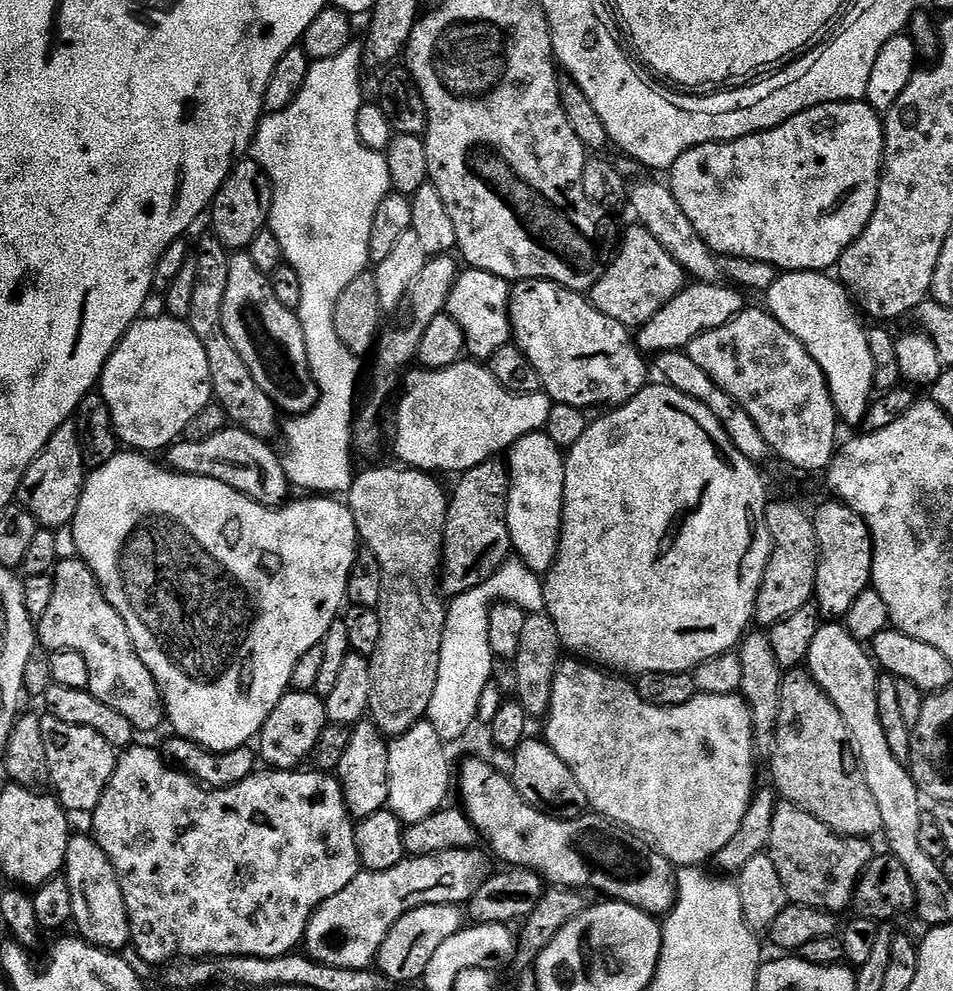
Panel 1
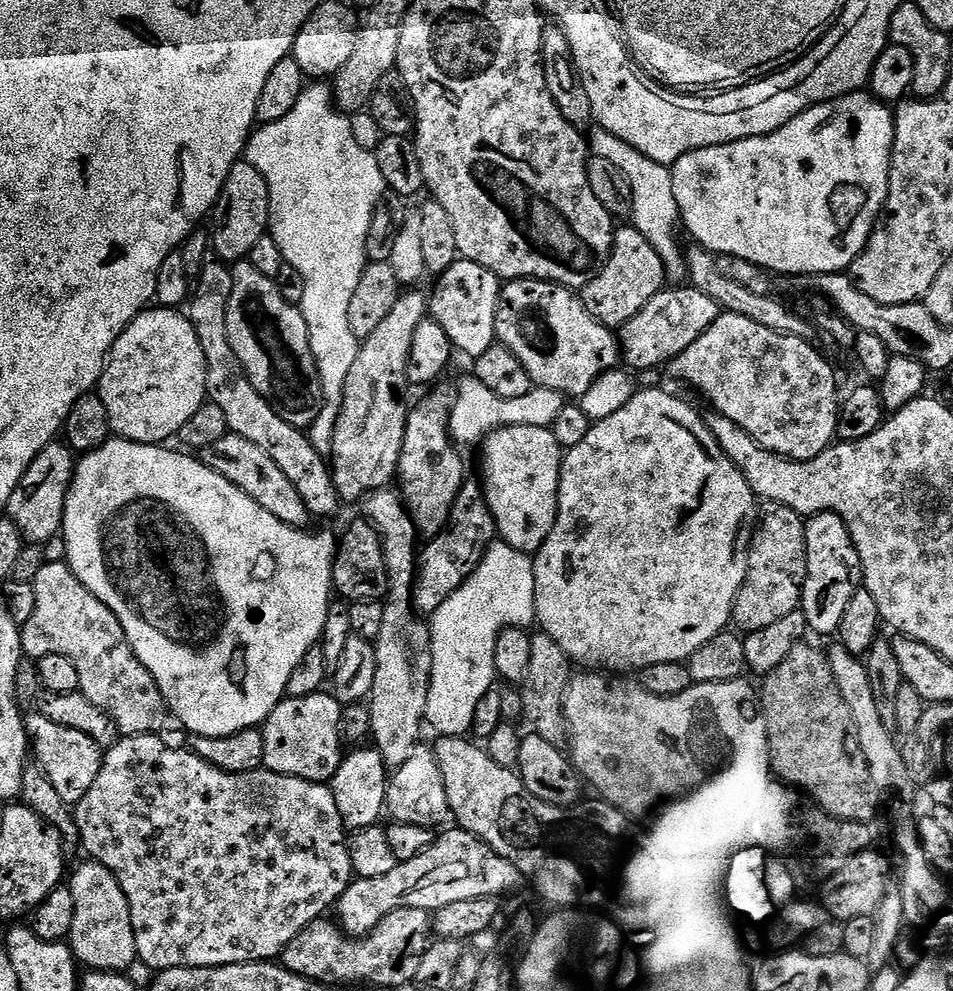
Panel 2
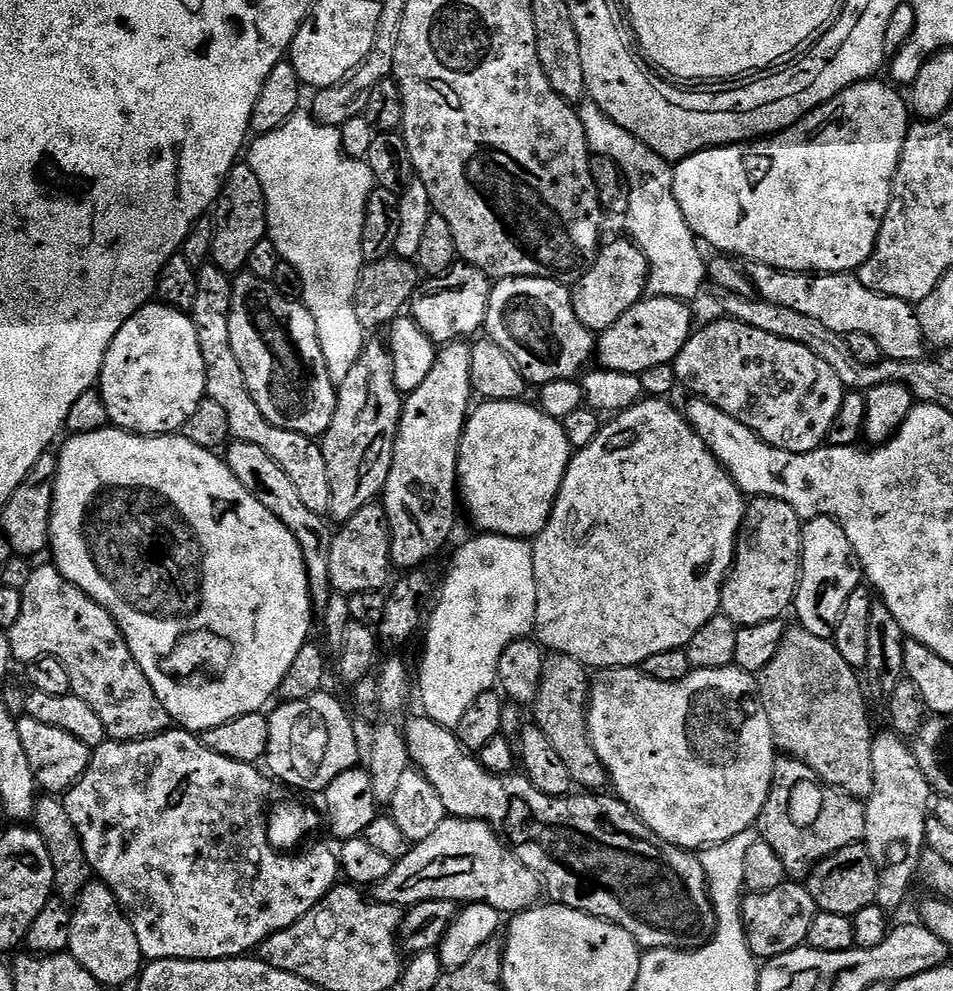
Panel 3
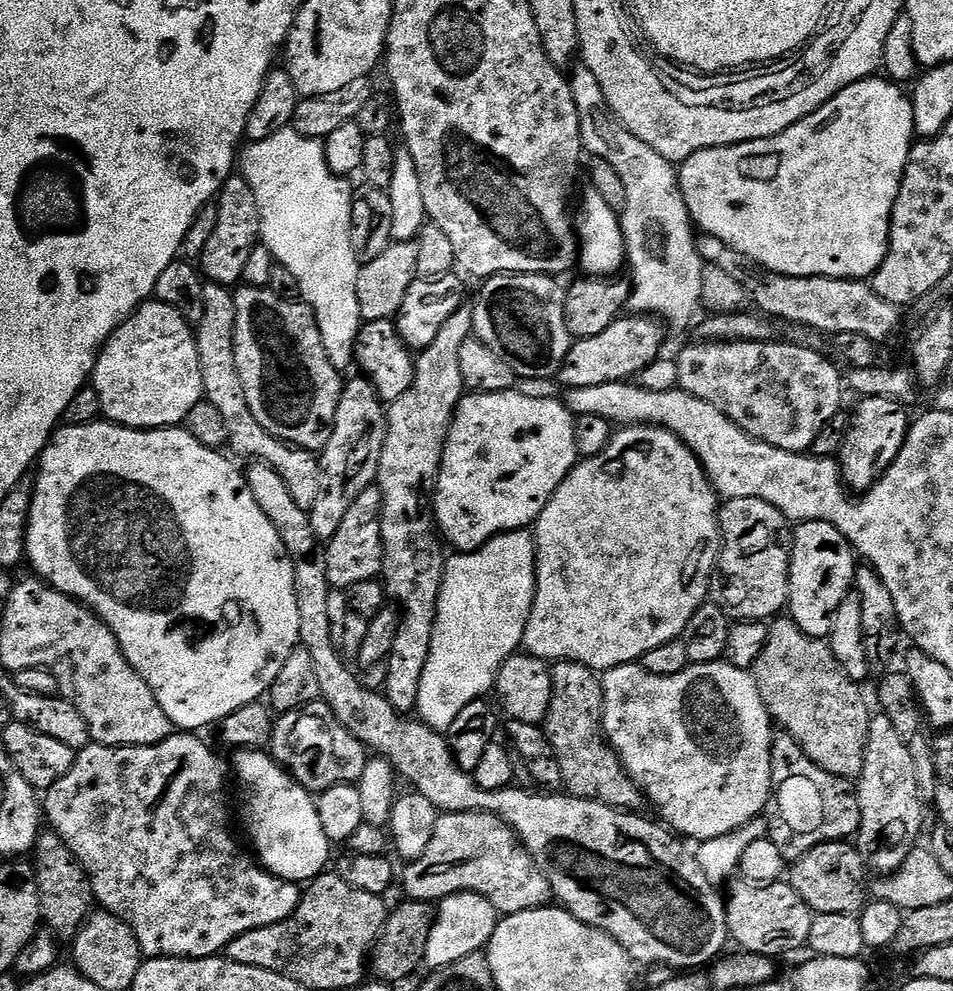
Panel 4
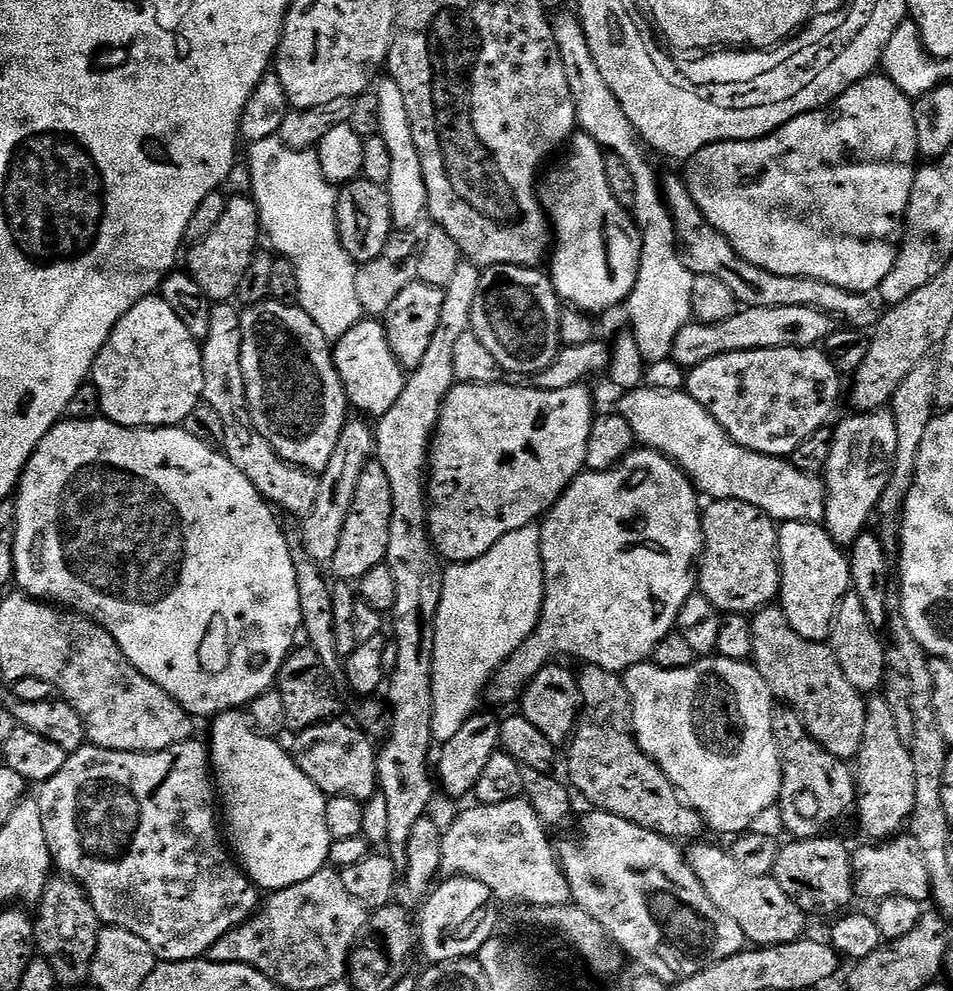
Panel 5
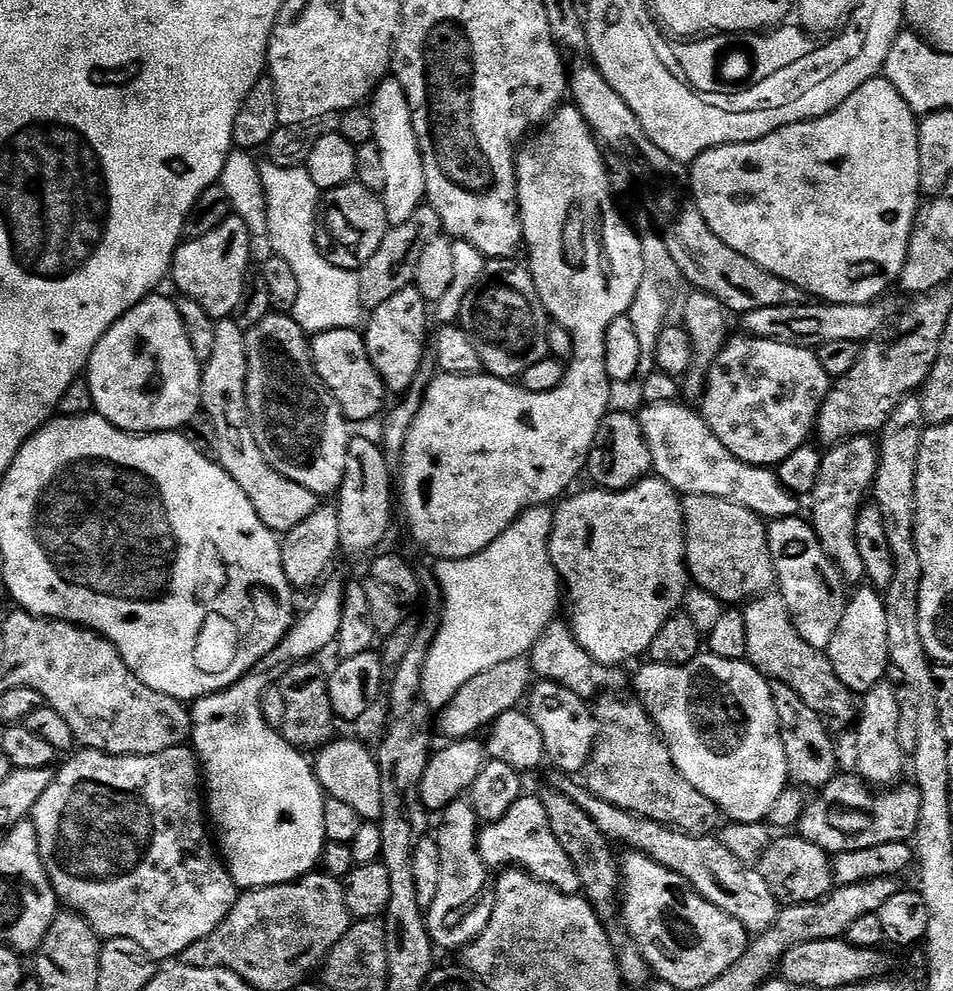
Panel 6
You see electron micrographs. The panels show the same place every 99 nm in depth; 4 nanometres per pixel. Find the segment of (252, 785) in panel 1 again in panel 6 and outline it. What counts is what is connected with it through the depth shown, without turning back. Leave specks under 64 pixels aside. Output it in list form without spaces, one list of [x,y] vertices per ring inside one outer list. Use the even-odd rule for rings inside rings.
[[[177,746],[153,756],[110,756],[107,752],[80,750],[65,760],[68,761],[64,765],[63,763],[59,765],[60,772],[58,768],[50,786],[42,794],[42,798],[38,798],[30,813],[30,824],[36,829],[40,857],[52,889],[63,903],[65,900],[76,911],[73,913],[88,921],[88,925],[96,931],[97,936],[114,940],[132,940],[135,944],[139,944],[145,956],[156,962],[171,961],[168,960],[171,956],[183,957],[184,951],[190,945],[218,930],[218,926],[224,921],[234,903],[233,893],[228,893],[228,888],[230,889],[228,869],[222,863],[206,827],[206,808],[202,803],[202,768],[195,751],[188,746]]]

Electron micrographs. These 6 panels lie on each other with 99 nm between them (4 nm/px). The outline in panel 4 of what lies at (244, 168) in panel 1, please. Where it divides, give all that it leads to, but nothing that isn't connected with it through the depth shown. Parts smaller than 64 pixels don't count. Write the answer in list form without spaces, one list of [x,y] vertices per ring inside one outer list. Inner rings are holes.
[[[243,175],[229,176],[218,197],[218,226],[214,226],[214,234],[210,242],[206,242],[204,253],[201,254],[198,267],[211,283],[225,286],[236,286],[243,281],[246,262],[250,258],[250,250],[254,250],[260,240],[260,211],[254,198],[254,190],[250,190],[250,182],[244,180]]]

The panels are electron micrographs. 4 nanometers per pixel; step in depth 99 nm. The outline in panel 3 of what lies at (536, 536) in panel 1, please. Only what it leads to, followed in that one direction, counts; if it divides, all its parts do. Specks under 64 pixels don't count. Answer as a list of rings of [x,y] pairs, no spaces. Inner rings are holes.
[[[523,399],[518,400],[485,400],[477,403],[469,411],[468,419],[464,421],[464,433],[460,436],[460,453],[458,454],[458,470],[456,478],[458,481],[458,496],[462,501],[462,508],[468,511],[468,516],[477,524],[479,531],[484,534],[493,536],[512,536],[515,540],[523,540],[525,538],[535,538],[546,526],[546,522],[552,513],[552,507],[556,501],[556,495],[560,493],[560,487],[564,481],[564,475],[568,469],[568,462],[574,455],[574,450],[570,446],[570,442],[566,438],[566,430],[561,421],[550,418],[550,414],[546,414],[535,403],[524,404]]]

